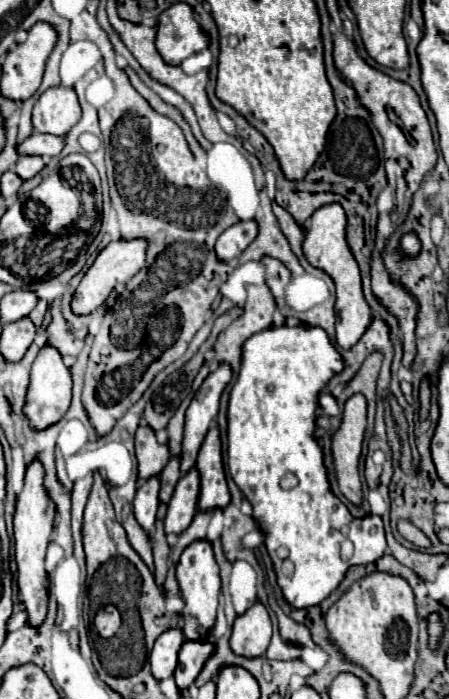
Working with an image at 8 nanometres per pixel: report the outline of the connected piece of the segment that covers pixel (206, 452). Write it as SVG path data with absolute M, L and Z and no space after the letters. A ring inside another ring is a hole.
M212 427L200 447L196 469L200 473L200 497L198 509L212 511L224 509L230 503L230 491L226 485L224 465L222 465L222 449L218 429Z

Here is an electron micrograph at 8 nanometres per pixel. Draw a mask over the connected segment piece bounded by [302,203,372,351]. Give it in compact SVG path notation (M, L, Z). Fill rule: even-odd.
M338 203L324 205L312 215L312 225L310 225L310 229L306 229L302 251L304 251L304 257L308 259L308 263L312 267L318 267L324 273L328 273L336 285L336 305L334 305L336 315L338 315L336 345L346 351L346 349L354 347L358 343L358 339L362 337L362 333L368 329L368 325L372 321L372 313L362 295L360 271L356 267L356 259L346 245L346 215Z

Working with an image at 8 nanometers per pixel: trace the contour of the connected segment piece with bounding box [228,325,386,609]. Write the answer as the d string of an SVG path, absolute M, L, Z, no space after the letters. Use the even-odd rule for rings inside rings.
M282 325L278 329L264 329L242 345L242 365L228 399L228 471L252 505L252 517L264 533L264 545L272 559L282 595L294 609L306 609L322 603L340 585L350 567L348 561L340 559L342 541L348 539L354 543L352 565L374 563L386 553L382 519L378 515L372 515L372 519L356 519L348 507L334 497L326 477L322 449L312 437L316 427L318 393L334 373L342 371L342 367L340 353L320 327ZM286 473L294 473L300 481L288 491L280 487Z

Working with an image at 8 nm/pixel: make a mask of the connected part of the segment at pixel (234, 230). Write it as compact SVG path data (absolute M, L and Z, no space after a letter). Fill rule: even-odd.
M242 221L242 223L234 223L232 227L228 227L216 241L214 251L216 257L222 263L232 263L240 257L240 253L256 239L258 235L258 225L256 221Z

